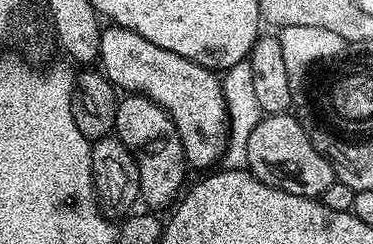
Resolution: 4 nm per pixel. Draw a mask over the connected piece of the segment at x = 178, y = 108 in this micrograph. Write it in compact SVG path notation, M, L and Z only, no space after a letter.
M107 26L100 31L98 63L116 89L147 96L167 111L177 126L177 134L181 134L183 153L192 169L210 169L213 166L210 164L224 157L229 135L227 103L220 77L212 69L189 62L189 58L181 58L173 50L161 50L149 38L118 26Z

